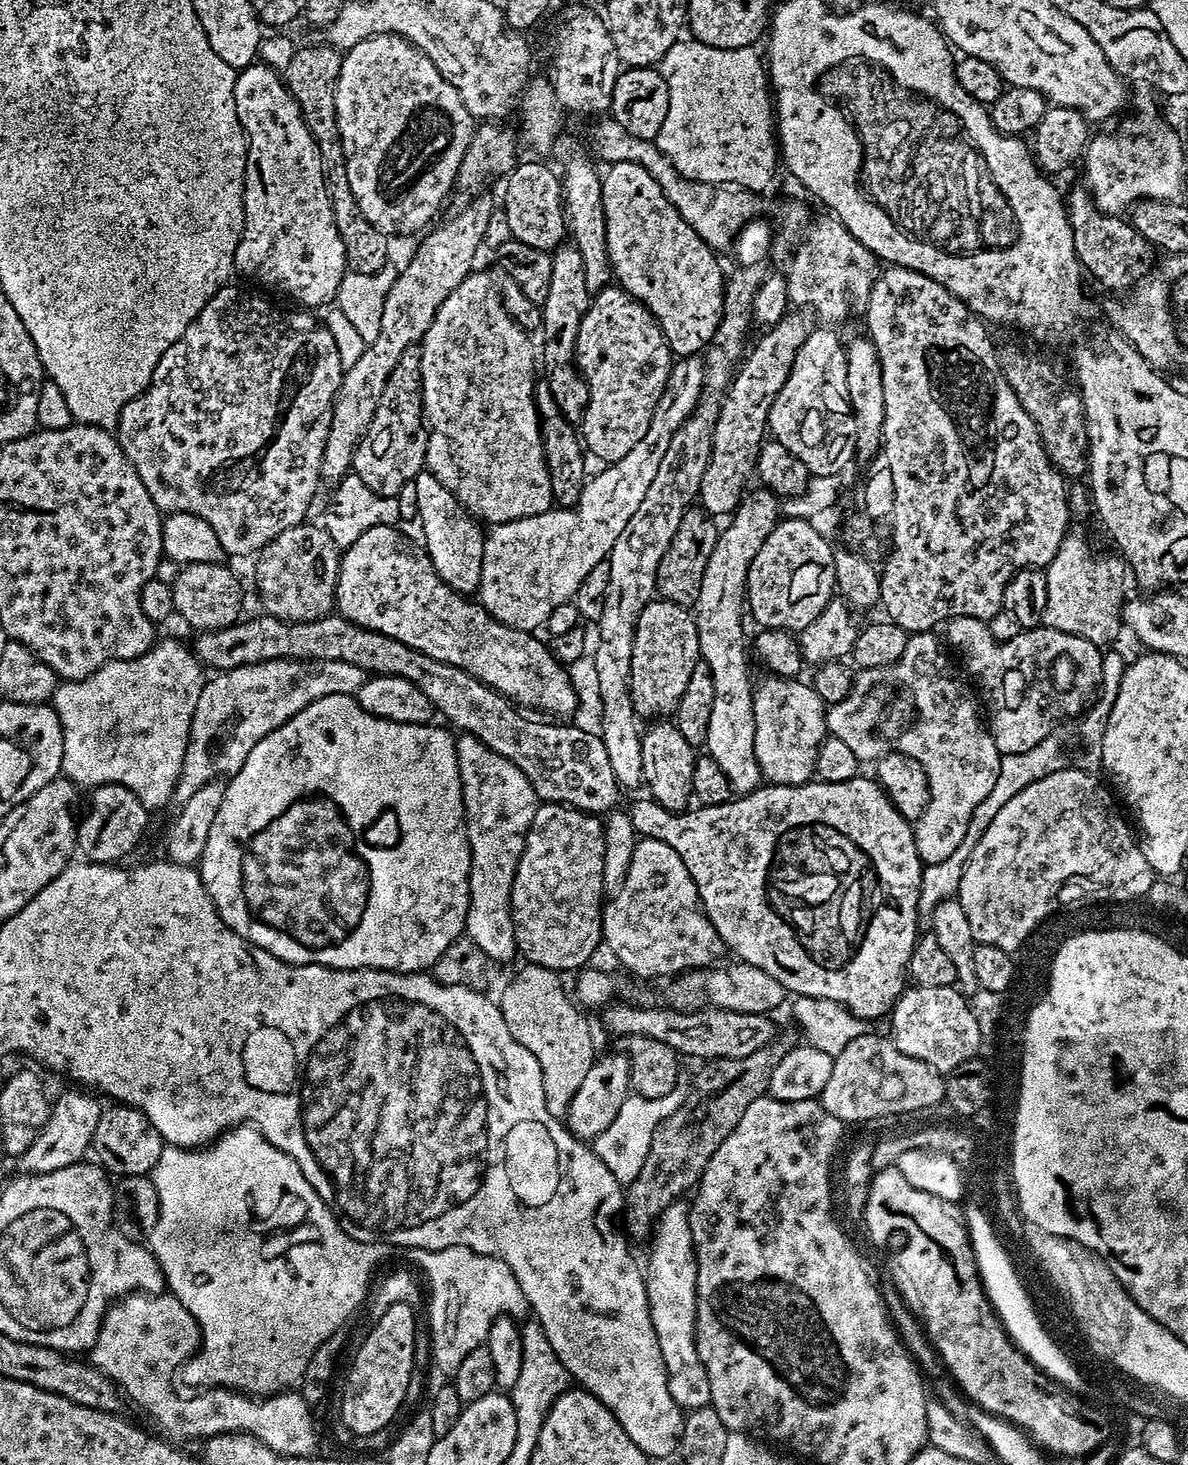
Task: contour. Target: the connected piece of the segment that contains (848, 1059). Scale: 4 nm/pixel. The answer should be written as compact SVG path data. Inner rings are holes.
M865 1034L854 1038L842 1054L832 1058L830 1079L818 1099L827 1112L844 1121L845 1125L876 1120L879 1116L920 1112L944 1100L945 1077L926 1062L902 1054L895 1042L884 1036Z

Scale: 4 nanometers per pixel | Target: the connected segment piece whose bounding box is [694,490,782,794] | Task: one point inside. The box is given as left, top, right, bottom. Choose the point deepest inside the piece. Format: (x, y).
(720, 608)

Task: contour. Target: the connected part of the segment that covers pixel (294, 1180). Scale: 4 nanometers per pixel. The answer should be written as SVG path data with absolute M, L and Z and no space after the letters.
M237 1126L224 1133L215 1142L202 1148L177 1148L166 1146L151 1172L154 1190L158 1190L160 1213L158 1222L147 1233L147 1247L152 1249L154 1258L164 1275L167 1291L186 1306L186 1310L196 1320L200 1328L200 1349L188 1357L182 1365L182 1380L192 1390L206 1388L230 1388L233 1392L242 1392L253 1398L274 1396L278 1392L292 1390L301 1383L311 1355L318 1350L332 1334L343 1329L348 1319L356 1312L356 1307L365 1303L369 1295L368 1283L372 1280L372 1267L379 1260L387 1258L394 1252L391 1244L371 1244L354 1239L332 1215L326 1202L318 1198L314 1186L306 1182L298 1162L282 1150L278 1150L256 1128Z

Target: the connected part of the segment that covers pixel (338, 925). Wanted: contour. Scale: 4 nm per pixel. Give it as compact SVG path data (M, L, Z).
M330 694L329 697L319 698L312 705L306 706L300 713L294 714L284 725L278 726L272 733L266 734L250 750L246 762L237 772L231 773L227 783L225 783L225 793L222 794L222 804L214 816L214 822L210 825L210 834L206 839L204 853L198 861L198 871L204 889L210 894L214 902L216 912L242 938L249 940L254 946L274 954L274 958L283 960L285 964L321 964L327 968L380 968L384 972L419 972L431 969L436 959L454 942L459 936L465 935L464 923L468 913L468 903L470 902L470 858L472 851L468 845L468 831L464 825L464 812L462 809L462 797L460 794L460 771L458 762L454 759L454 747L457 737L444 736L440 728L433 726L397 726L389 720L377 720L369 712L362 710L362 706L356 700L355 695L343 696L342 694Z

